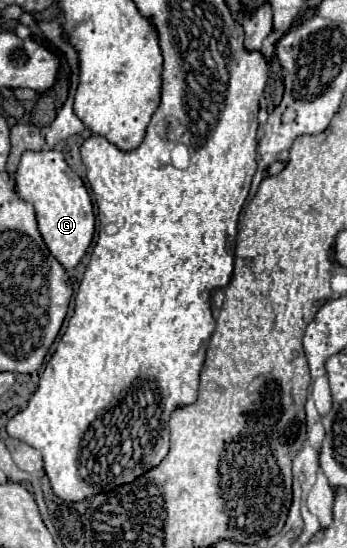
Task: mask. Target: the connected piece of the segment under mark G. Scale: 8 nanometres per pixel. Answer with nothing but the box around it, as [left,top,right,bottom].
[16,149,96,271]

